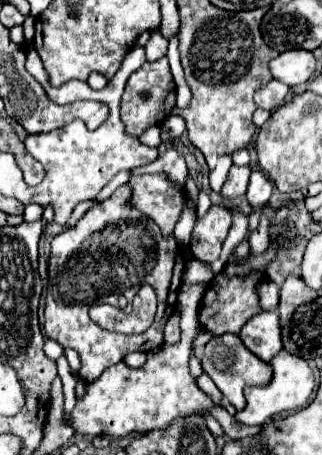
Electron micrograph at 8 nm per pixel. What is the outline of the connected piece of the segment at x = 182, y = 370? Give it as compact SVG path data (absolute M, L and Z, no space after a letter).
M182 283L178 291L178 309L182 315L180 343L176 345L164 343L156 351L150 351L148 361L140 369L132 369L124 361L120 361L108 367L94 383L86 385L86 397L80 399L72 411L72 427L76 433L92 437L108 435L118 439L130 433L148 433L154 429L166 429L180 417L194 413L203 415L205 408L222 425L222 429L230 439L242 439L260 433L260 427L242 425L224 407L214 405L210 397L196 385L196 379L188 369L192 343L200 331L200 325L196 323L196 311L204 291L206 283L194 283L194 285Z

